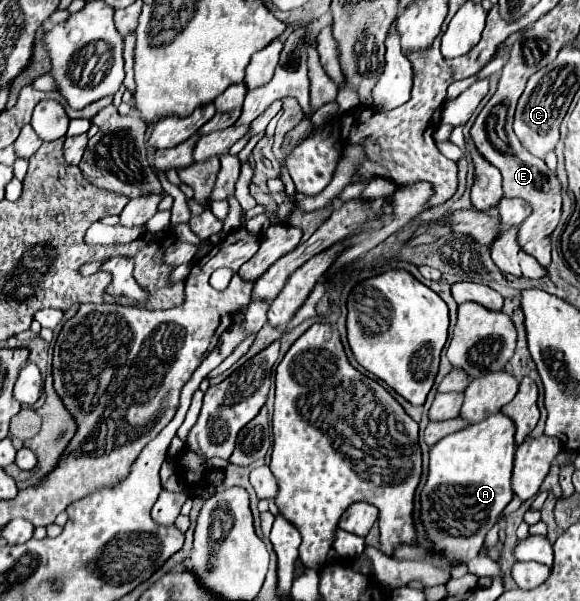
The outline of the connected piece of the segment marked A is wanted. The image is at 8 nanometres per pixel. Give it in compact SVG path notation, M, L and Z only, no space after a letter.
M503 413L451 433L431 447L429 479L421 493L421 519L435 551L457 563L467 563L479 555L487 531L513 499L513 457L515 423Z

